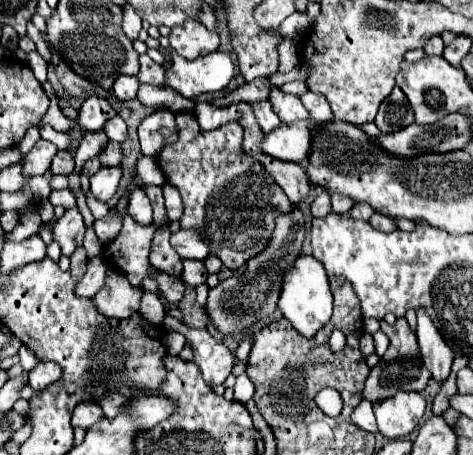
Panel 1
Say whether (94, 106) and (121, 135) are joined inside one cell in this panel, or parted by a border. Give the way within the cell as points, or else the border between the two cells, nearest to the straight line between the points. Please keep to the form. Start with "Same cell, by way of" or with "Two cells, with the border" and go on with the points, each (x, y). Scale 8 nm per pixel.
Two cells, with the border (103, 130), (103, 127), (105, 127), (105, 123), (108, 123), (109, 119), (114, 119), (119, 113)

